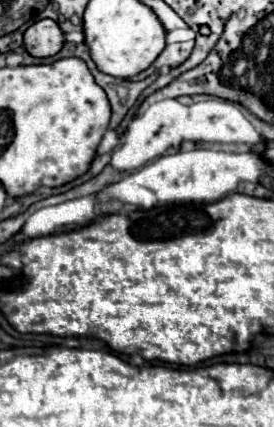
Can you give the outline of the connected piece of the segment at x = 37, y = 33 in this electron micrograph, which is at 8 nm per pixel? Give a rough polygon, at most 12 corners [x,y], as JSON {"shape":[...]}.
{"shape":[[53,19],[25,31],[33,57],[53,57],[65,35]]}

